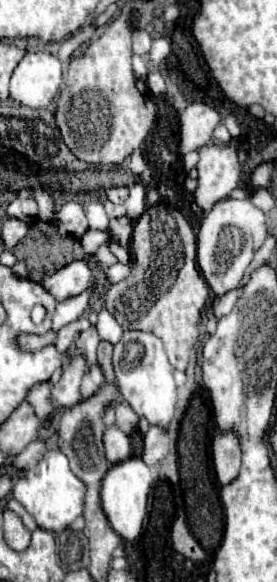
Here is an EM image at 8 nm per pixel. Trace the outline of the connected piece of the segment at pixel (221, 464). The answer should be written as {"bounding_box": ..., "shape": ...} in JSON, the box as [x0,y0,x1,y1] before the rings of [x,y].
{"bounding_box":[212,430,242,486],"shape":[[[222,430],[214,436],[212,460],[214,460],[214,470],[220,484],[226,486],[228,482],[236,480],[236,474],[240,472],[240,462],[242,462],[242,450],[234,430]]]}

